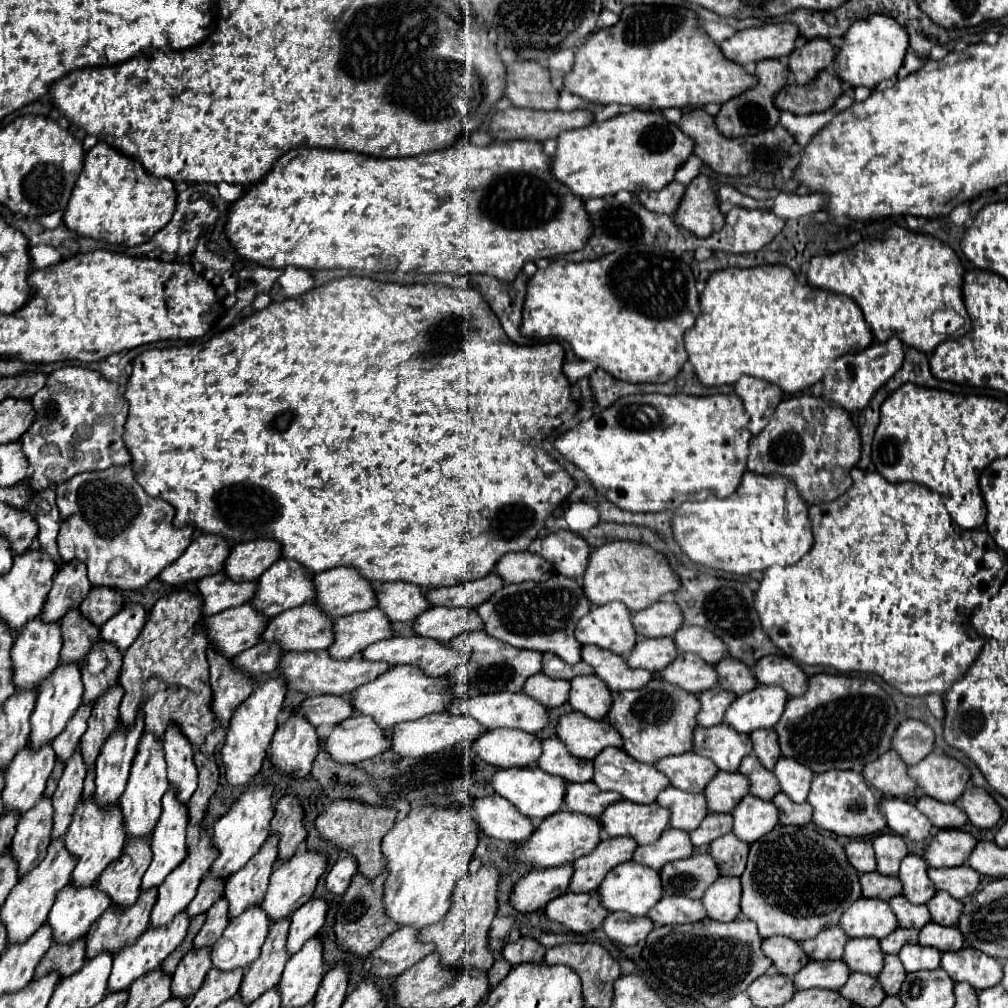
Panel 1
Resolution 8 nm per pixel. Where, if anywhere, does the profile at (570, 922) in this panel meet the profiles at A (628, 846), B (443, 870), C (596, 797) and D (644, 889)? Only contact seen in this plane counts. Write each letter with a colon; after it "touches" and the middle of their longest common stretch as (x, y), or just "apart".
A: touches (581, 892)
B: apart
C: apart
D: touches (600, 904)

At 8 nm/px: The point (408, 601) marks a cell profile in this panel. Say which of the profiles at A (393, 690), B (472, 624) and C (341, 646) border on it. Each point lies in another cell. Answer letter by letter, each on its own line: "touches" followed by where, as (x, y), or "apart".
A: apart
B: touches (419, 614)
C: touches (384, 614)

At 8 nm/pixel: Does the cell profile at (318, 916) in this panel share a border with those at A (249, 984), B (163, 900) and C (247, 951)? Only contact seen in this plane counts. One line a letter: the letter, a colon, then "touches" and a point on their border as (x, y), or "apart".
A: touches (286, 938)
B: apart
C: apart

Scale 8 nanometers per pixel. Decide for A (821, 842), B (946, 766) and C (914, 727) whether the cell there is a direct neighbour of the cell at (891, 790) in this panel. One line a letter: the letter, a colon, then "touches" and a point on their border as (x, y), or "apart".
A: apart
B: touches (911, 778)
C: touches (899, 757)

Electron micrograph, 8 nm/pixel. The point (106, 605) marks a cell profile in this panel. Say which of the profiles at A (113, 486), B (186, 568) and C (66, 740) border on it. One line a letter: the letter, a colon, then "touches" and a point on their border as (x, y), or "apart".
A: touches (109, 587)
B: apart
C: apart

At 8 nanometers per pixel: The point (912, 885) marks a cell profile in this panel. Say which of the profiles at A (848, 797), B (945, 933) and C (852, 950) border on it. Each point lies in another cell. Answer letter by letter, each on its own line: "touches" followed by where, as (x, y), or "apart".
A: apart
B: apart
C: apart

